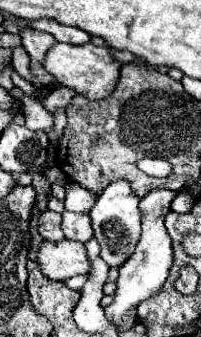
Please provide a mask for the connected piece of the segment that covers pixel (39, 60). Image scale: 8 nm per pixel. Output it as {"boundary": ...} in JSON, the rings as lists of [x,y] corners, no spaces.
{"boundary":[[[25,27],[19,35],[21,35],[21,45],[25,47],[25,51],[31,57],[31,71],[37,75],[37,79],[43,85],[57,87],[55,81],[51,79],[51,75],[47,75],[45,69],[43,69],[43,57],[47,53],[49,45],[53,45],[55,39],[51,39],[51,35],[47,35],[47,33],[39,33],[39,31],[31,29],[31,27]]]}

